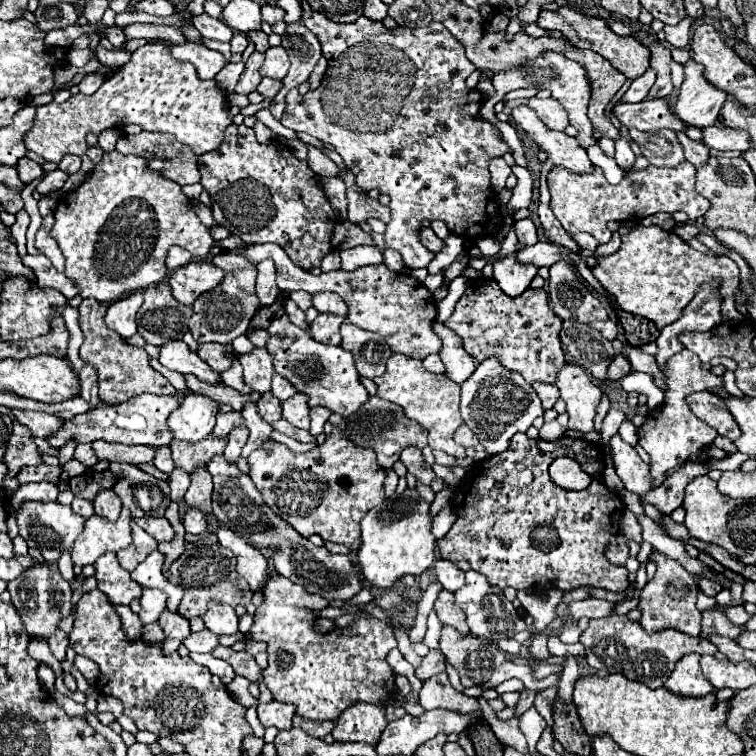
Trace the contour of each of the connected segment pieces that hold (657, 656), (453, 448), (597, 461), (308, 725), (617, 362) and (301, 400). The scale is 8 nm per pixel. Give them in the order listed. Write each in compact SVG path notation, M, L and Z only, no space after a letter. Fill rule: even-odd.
M605 616L589 620L587 630L581 634L581 644L587 650L587 664L595 670L619 672L629 680L641 682L649 688L659 688L665 684L665 676L675 670L679 658L689 652L695 654L715 654L717 646L713 646L705 638L691 638L679 630L661 630L659 634L647 634L639 622L627 620L627 616Z
M393 354L387 362L387 370L383 376L373 378L377 384L377 396L399 404L407 418L419 422L423 428L429 430L429 448L443 450L455 458L465 458L465 448L453 440L453 432L463 424L459 414L459 384L451 382L445 374L427 372L421 360Z
M515 434L511 446L503 454L495 454L483 462L475 462L467 470L465 478L457 484L455 496L451 498L457 520L447 536L437 540L441 558L453 562L465 572L475 570L483 574L491 582L491 586L499 586L501 590L507 586L529 592L539 592L547 588L573 590L577 586L599 586L611 592L623 592L629 584L627 568L611 564L605 558L605 546L611 536L617 534L619 518L625 512L625 506L621 496L603 484L603 470L603 448L585 438L565 436L563 448L563 440L545 442L539 438L531 440L525 434ZM559 456L569 456L581 462L581 468L591 476L591 484L585 490L569 492L551 482L547 468Z
M295 716L295 728L301 728L303 732L311 734L313 738L325 738L327 734L331 734L335 722L311 722L311 720L305 720L305 718L299 718Z
M619 354L619 356L615 356L613 358L613 362L609 364L609 370L607 370L607 376L611 378L611 380L621 380L623 376L627 376L631 372L631 364Z
M295 394L293 398L283 402L283 418L297 426L297 428L309 428L309 404L305 394Z

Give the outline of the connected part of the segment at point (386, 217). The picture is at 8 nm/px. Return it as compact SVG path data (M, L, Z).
M347 170L339 174L346 185L347 196L347 220L353 224L360 224L369 218L377 218L387 224L391 219L388 206L383 206L379 200L369 198L365 192L361 192L355 184L355 176Z

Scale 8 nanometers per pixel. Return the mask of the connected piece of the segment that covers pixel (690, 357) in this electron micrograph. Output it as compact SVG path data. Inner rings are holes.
M687 348L667 360L667 368L663 370L663 378L665 378L665 384L667 384L663 404L659 408L651 410L647 414L645 424L639 428L639 446L651 456L649 466L651 466L655 486L659 486L665 480L665 472L669 468L685 462L695 452L705 452L713 444L713 440L719 436L717 430L713 430L711 426L701 422L689 410L689 406L685 402L687 394L709 390L709 388L725 388L723 378L715 376L711 370L703 368L699 356L695 356Z

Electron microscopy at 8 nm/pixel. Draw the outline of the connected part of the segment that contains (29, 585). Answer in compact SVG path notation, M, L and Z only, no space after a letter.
M47 564L33 566L31 570L27 570L27 574L9 582L7 590L31 640L49 640L59 628L59 622L71 612L71 586L61 578L57 568L51 568Z

